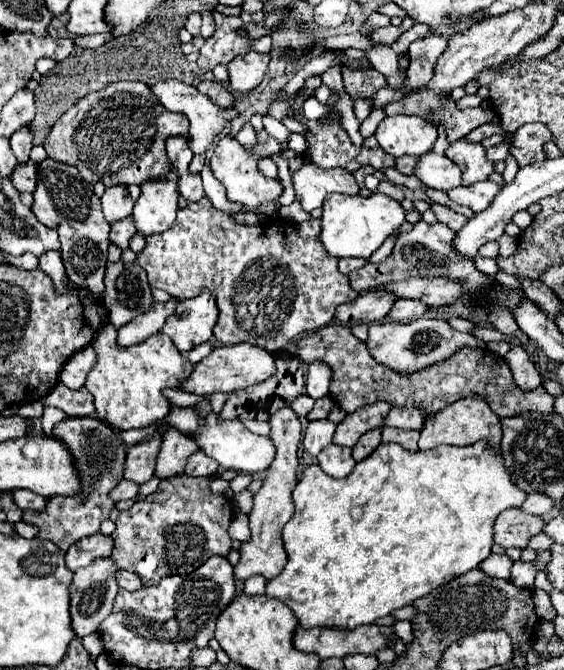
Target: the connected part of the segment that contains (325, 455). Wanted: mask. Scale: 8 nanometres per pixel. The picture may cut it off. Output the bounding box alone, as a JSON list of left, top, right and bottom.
[317,443,355,479]

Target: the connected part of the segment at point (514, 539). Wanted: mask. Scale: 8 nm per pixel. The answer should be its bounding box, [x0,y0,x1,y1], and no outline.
[493,509,545,549]

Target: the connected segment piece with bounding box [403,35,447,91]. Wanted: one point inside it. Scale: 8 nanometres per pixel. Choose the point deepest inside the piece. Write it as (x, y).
(423, 53)

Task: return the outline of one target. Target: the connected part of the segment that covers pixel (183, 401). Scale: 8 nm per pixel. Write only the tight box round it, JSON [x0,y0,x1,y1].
[165,389,202,407]

